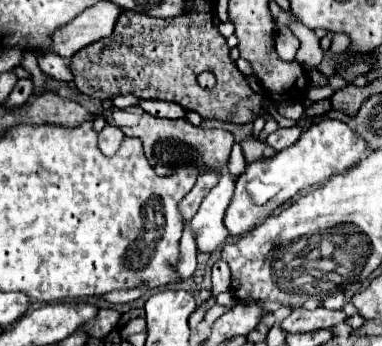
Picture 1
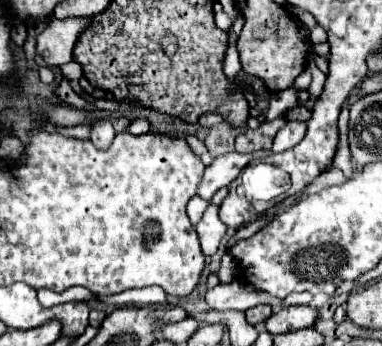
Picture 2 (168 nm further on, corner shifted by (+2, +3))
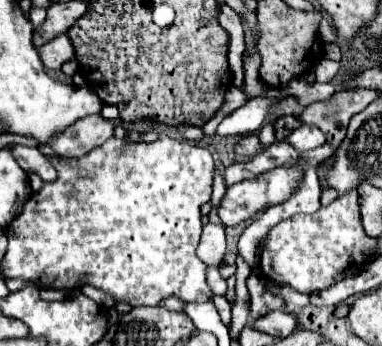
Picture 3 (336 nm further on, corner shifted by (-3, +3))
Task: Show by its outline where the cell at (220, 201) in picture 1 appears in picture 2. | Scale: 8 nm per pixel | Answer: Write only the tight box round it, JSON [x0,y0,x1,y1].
[196,204,226,256]

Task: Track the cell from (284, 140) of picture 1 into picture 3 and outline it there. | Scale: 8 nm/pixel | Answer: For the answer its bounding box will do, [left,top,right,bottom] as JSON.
[287,124,325,152]

